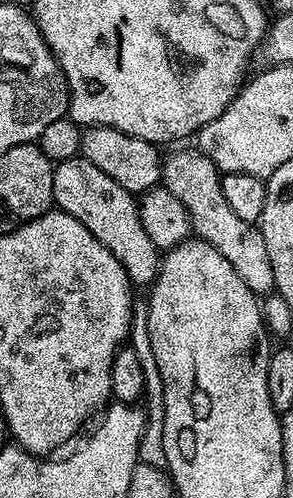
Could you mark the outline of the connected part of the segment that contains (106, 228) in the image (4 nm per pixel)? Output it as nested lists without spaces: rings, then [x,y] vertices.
[[[82,156],[54,163],[54,167],[54,205],[69,216],[81,220],[81,224],[85,224],[85,228],[89,228],[89,232],[93,232],[93,236],[97,236],[97,240],[101,240],[101,244],[105,244],[105,248],[117,256],[132,284],[136,287],[150,287],[159,277],[161,252],[153,240],[149,240],[149,235],[141,224],[136,195],[121,188],[117,180],[109,180],[101,168],[89,164],[89,160]]]

